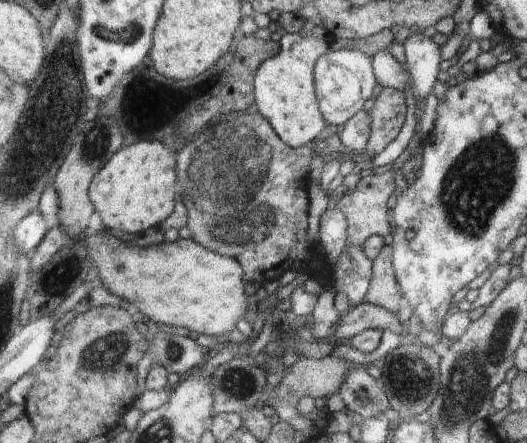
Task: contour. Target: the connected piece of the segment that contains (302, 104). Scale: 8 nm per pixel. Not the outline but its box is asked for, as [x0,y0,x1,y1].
[253,33,328,148]

